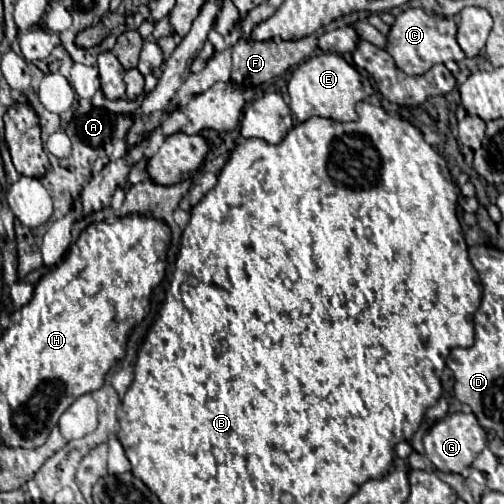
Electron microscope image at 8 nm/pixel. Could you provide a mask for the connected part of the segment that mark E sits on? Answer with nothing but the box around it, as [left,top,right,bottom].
[288,53,372,121]

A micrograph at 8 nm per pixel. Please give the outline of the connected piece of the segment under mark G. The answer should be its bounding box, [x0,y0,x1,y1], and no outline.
[424,413,486,473]

